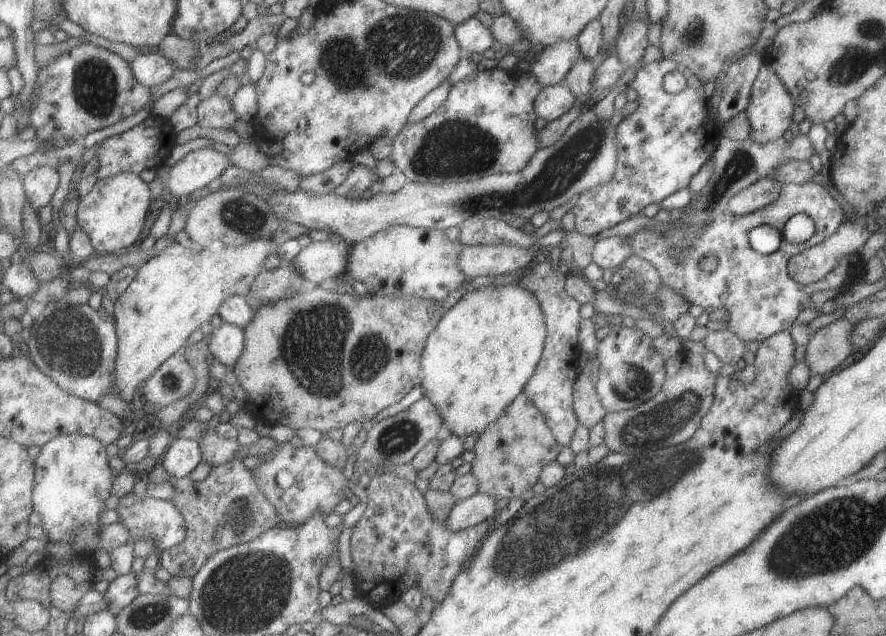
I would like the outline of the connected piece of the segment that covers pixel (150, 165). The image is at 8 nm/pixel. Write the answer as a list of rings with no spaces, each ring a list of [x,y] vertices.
[[[150,114],[148,118],[132,129],[103,140],[95,152],[100,164],[95,173],[96,178],[97,180],[106,179],[125,171],[141,174],[143,170],[157,170],[165,165],[165,160],[176,144],[178,144],[178,133],[169,119]]]

